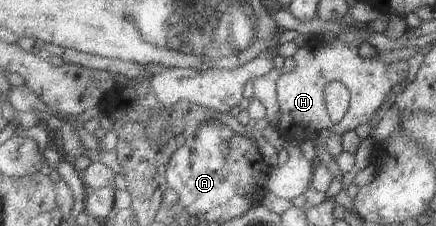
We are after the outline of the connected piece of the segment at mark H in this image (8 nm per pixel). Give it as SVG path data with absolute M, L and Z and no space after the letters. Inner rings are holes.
M356 33L337 36L330 42L319 41L309 44L301 41L293 55L296 67L292 72L282 72L277 80L277 99L282 114L279 134L285 140L300 142L314 139L324 128L340 134L355 130L359 125L370 121L376 110L384 103L386 94L395 84L406 80L408 60L386 64L378 57L382 46L379 42L378 51L373 58L364 59L360 56L359 48L368 37L367 34ZM332 80L344 84L351 94L349 108L335 128L328 115L324 97L324 86Z

